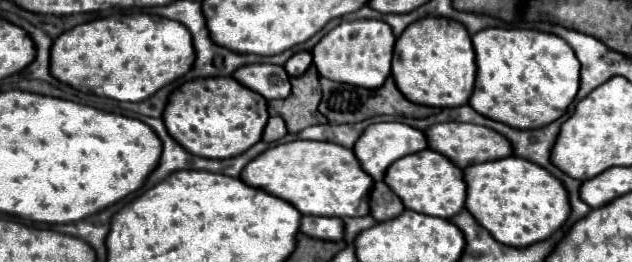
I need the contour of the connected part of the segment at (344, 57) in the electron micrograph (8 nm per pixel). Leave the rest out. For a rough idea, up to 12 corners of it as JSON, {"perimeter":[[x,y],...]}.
{"perimeter":[[381,20],[341,22],[313,48],[329,80],[375,90],[395,36]]}

